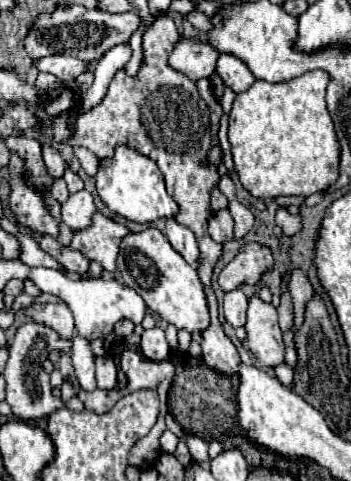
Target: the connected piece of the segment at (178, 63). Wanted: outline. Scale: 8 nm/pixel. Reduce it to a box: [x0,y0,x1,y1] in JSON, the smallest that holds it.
[167,40,219,82]

